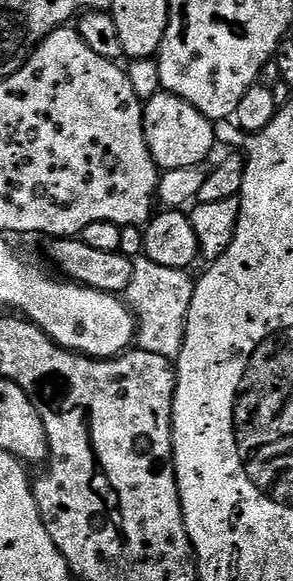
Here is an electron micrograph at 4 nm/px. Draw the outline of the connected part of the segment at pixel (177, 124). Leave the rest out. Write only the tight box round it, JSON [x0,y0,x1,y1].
[143,91,217,171]

